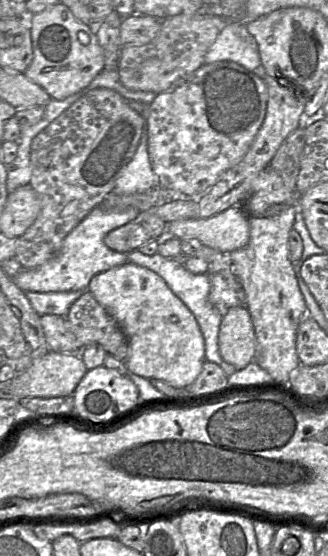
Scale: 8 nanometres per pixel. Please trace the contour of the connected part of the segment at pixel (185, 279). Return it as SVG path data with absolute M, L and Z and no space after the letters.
M134 250L128 253L127 262L131 262L155 272L165 281L170 290L194 315L204 338L205 360L217 364L227 377L234 374L237 371L236 368L224 361L219 352L218 333L224 313L213 306L208 299L210 292L210 281L207 274L193 274L185 269L183 265L180 265L172 260L172 258L165 258L158 253L148 256L138 250Z

